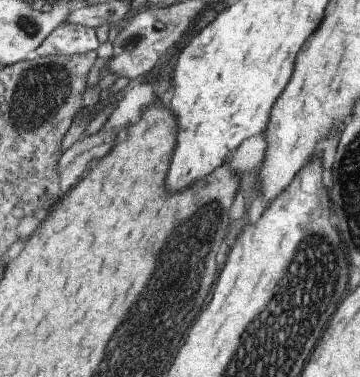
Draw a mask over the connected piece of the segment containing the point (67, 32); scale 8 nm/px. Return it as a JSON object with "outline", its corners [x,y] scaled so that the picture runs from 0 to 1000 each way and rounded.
{"outline":[[[189,64],[158,69],[106,127],[108,149],[200,149],[267,135],[278,122],[267,80],[228,66]]]}

